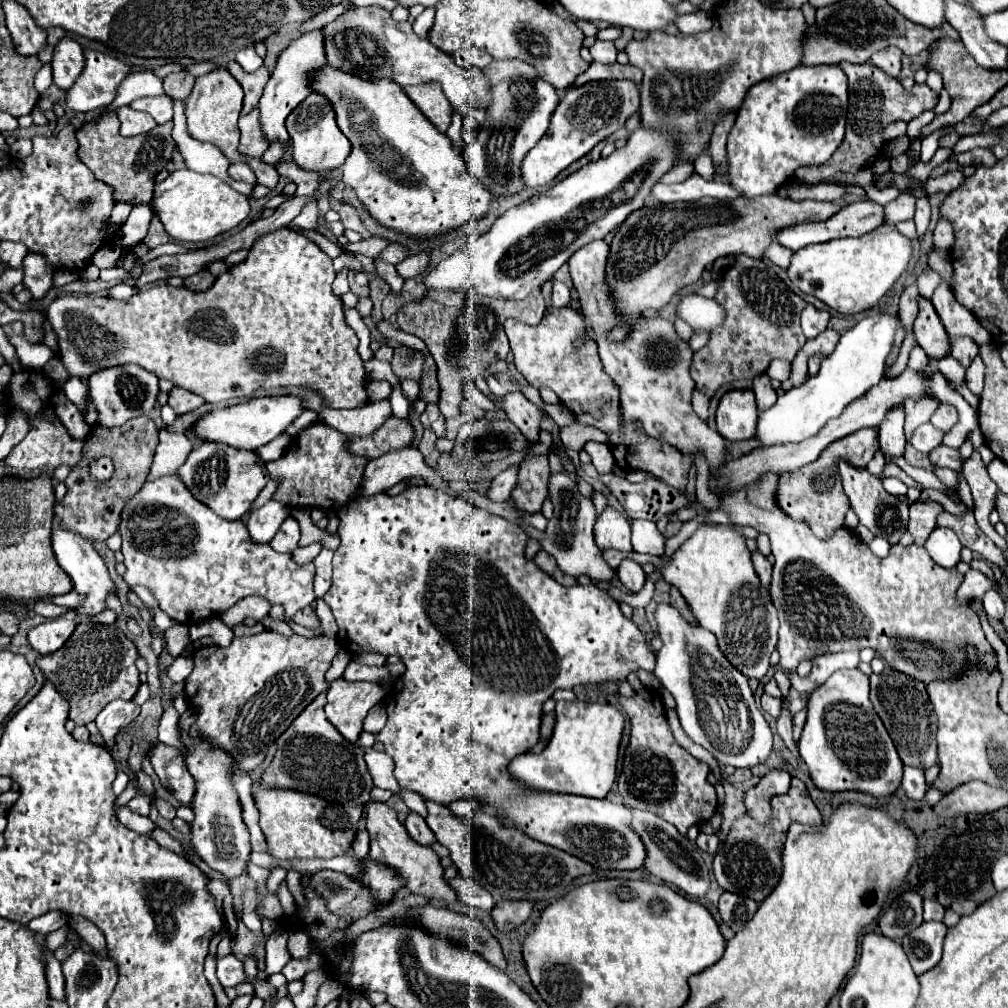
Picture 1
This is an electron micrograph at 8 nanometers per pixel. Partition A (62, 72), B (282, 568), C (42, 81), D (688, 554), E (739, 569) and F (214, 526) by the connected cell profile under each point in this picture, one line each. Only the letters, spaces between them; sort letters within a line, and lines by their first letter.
A
B F
C
D E

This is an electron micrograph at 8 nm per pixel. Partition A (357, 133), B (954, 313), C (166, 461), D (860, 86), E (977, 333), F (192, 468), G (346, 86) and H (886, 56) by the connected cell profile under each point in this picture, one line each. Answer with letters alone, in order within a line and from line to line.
A G
B E
C
D
F
H

